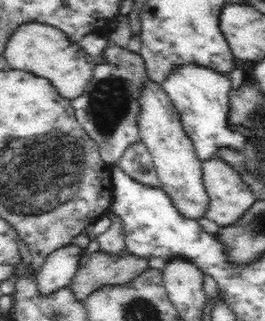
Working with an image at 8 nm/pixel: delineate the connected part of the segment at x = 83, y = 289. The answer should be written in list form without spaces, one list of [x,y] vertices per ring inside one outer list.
[[[127,249],[119,258],[100,251],[88,257],[88,262],[77,270],[69,284],[72,293],[81,301],[86,301],[93,291],[101,287],[130,282],[149,268],[147,259],[133,256]]]

